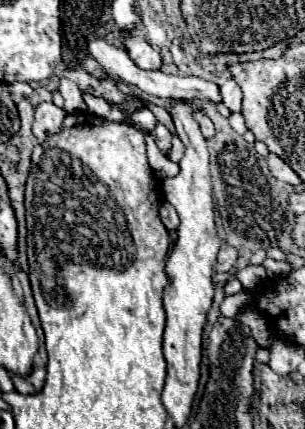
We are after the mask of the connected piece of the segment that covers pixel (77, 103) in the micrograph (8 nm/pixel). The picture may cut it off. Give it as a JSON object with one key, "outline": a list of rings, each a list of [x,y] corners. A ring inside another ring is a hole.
{"outline":[[[62,78],[62,80],[60,80],[60,94],[62,94],[64,100],[66,100],[64,110],[66,110],[68,114],[82,114],[82,112],[86,112],[86,104],[84,104],[82,92],[80,92],[80,88],[78,88],[74,82]]]}

